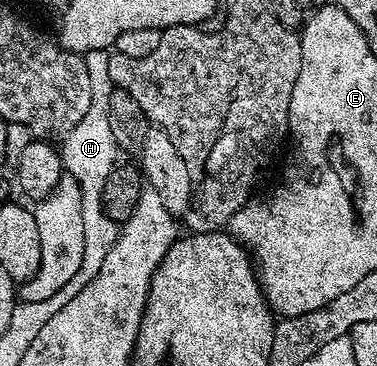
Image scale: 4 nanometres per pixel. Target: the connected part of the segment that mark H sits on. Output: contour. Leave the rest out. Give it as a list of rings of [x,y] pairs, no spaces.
[[[107,49],[88,51],[83,55],[90,77],[90,107],[86,110],[86,117],[82,118],[82,121],[78,122],[72,131],[65,133],[60,142],[65,171],[76,177],[81,188],[82,219],[85,230],[85,257],[82,260],[81,270],[67,284],[66,290],[69,295],[79,293],[90,278],[97,276],[98,271],[102,268],[102,263],[106,260],[106,254],[113,248],[111,244],[108,244],[108,232],[112,232],[112,238],[116,241],[120,231],[117,221],[110,219],[105,214],[101,202],[106,179],[116,167],[120,156],[119,148],[114,140],[114,133],[110,127],[110,94],[115,88],[115,84],[110,78],[110,56],[111,53]]]

